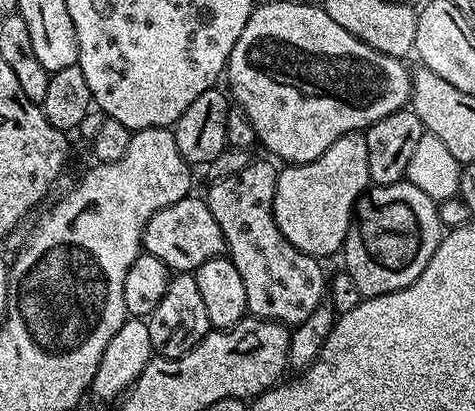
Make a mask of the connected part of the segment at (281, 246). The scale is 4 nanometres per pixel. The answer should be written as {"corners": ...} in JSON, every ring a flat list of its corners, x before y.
{"corners":[[253,161,242,173,234,173,234,177,217,179,211,184,206,202,214,221,218,221,218,229,224,234,224,245,227,258,231,259,234,269,238,269,242,277,242,286,246,288,246,305,248,315,257,319,269,319,275,323,283,323,291,329,297,327,318,305,326,299,326,275,320,268,319,258,302,253,282,237,278,225,274,221,274,193,276,192,277,168,268,163]]}

